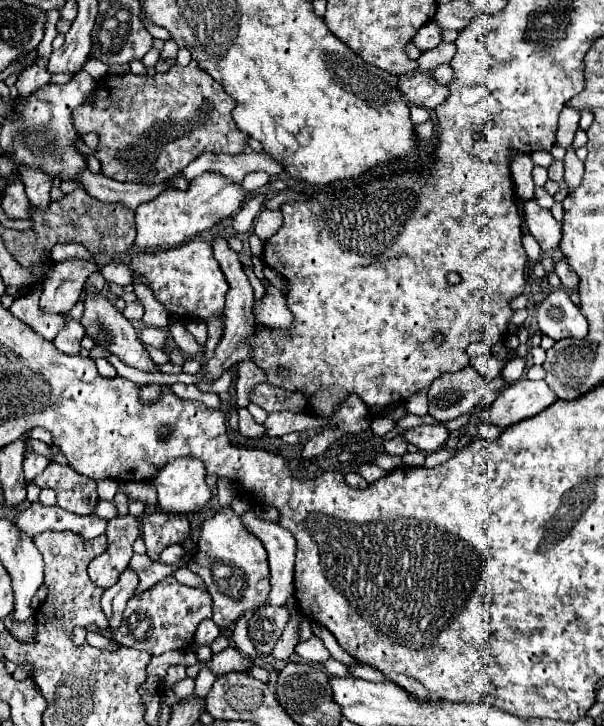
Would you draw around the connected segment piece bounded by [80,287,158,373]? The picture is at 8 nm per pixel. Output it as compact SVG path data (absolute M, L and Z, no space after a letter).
M88 287L86 299L84 299L84 313L82 313L80 323L86 329L86 337L90 337L96 345L108 349L112 355L116 355L126 365L136 367L136 369L142 369L142 371L152 371L152 373L158 371L156 363L150 361L150 357L148 357L142 341L138 339L136 329L132 327L132 323L102 293L96 293L94 287Z

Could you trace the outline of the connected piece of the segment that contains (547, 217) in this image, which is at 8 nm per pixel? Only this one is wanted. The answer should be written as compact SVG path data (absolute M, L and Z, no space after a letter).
M534 199L524 203L524 219L526 219L530 233L538 239L538 243L544 251L556 249L560 245L562 225L552 217L550 211L540 209Z

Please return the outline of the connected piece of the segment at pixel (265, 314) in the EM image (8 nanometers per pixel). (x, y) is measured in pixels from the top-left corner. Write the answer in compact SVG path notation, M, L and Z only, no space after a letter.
M272 283L266 285L264 297L254 303L252 311L254 311L256 323L260 323L260 325L286 329L292 323L292 315L290 315L290 309L286 307L284 293L278 287L274 287Z

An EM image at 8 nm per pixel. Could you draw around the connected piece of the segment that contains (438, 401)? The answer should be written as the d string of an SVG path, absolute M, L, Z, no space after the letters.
M464 367L458 373L444 373L428 389L430 415L444 423L472 411L488 393L488 381L474 369Z

